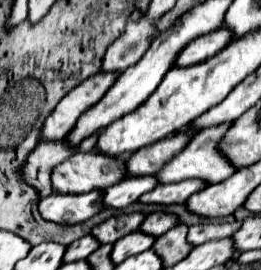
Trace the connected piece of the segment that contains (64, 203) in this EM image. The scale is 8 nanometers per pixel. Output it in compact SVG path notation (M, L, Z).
M101 191L85 195L49 195L39 201L39 213L45 221L57 225L77 225L101 211Z

